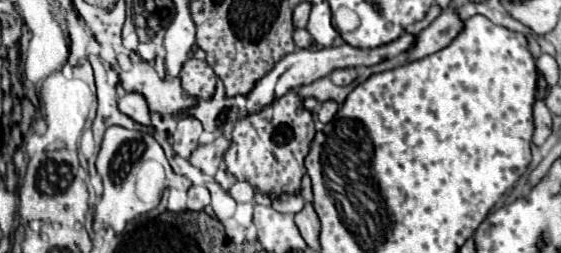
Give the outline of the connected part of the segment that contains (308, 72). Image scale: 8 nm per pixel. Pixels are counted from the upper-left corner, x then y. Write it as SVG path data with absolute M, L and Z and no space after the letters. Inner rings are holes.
M401 35L397 41L391 41L389 45L381 45L377 49L357 49L351 45L339 45L339 47L325 47L325 49L297 49L289 55L285 55L265 77L261 77L261 81L257 81L257 85L251 89L251 93L247 95L247 105L245 105L245 113L253 113L255 109L263 109L265 105L273 103L275 99L283 97L285 93L289 93L291 89L299 89L303 85L309 85L325 75L329 75L333 69L341 69L341 67L359 67L359 65L375 65L383 59L391 59L397 57L399 53L405 53L415 41L415 35Z

